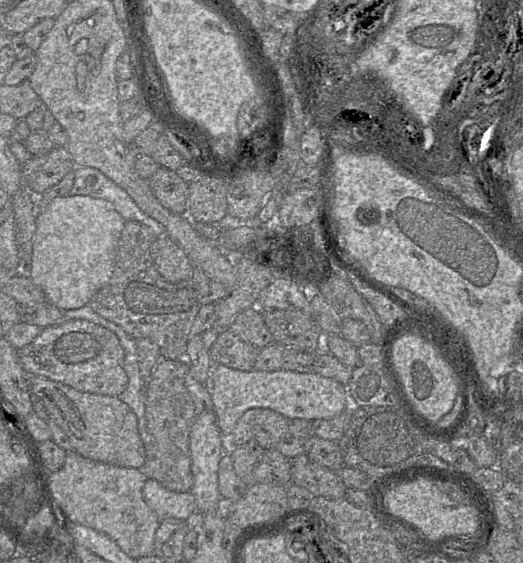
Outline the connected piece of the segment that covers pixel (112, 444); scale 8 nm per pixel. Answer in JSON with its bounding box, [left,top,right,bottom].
[27,375,146,469]

